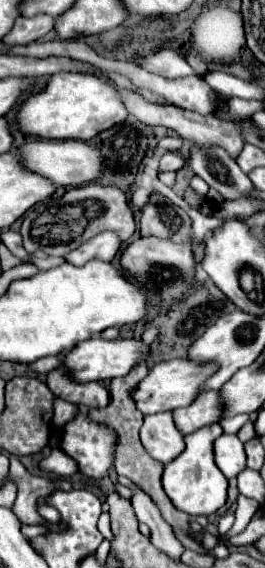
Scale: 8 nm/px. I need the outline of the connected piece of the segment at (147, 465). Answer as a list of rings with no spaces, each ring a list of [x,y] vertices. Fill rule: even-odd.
[[[141,361],[137,367],[133,367],[133,371],[129,371],[129,375],[125,375],[125,377],[115,377],[115,379],[111,381],[111,385],[109,385],[109,387],[111,387],[111,389],[109,389],[109,391],[111,391],[111,403],[109,403],[109,407],[99,409],[99,413],[91,413],[89,419],[91,419],[93,423],[101,423],[101,425],[109,427],[111,431],[115,431],[115,435],[117,435],[117,447],[115,447],[115,453],[113,453],[113,457],[115,457],[115,471],[117,471],[119,475],[125,475],[125,477],[129,477],[131,481],[135,481],[135,483],[153,499],[153,503],[159,507],[163,519],[165,519],[173,529],[183,529],[189,537],[195,537],[195,535],[191,533],[191,527],[189,527],[191,517],[185,515],[185,513],[181,513],[181,511],[177,511],[177,509],[171,505],[171,501],[167,499],[167,495],[165,495],[165,491],[163,491],[163,487],[161,487],[163,465],[161,465],[159,461],[151,459],[151,457],[147,455],[147,451],[143,449],[141,441],[139,441],[139,429],[141,429],[141,423],[143,423],[143,415],[141,415],[139,409],[135,407],[135,403],[133,403],[133,399],[131,399],[131,391],[139,385],[139,381],[147,375],[147,371],[149,371],[147,361]]]

